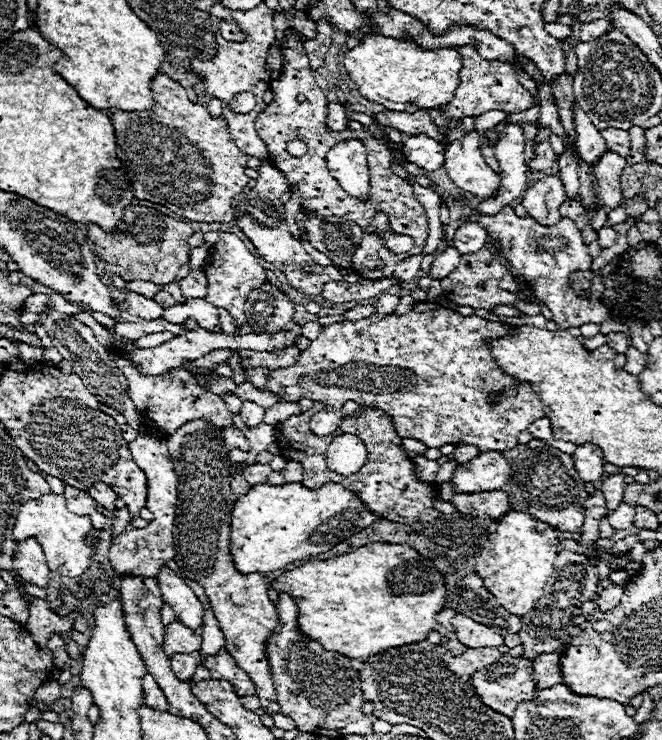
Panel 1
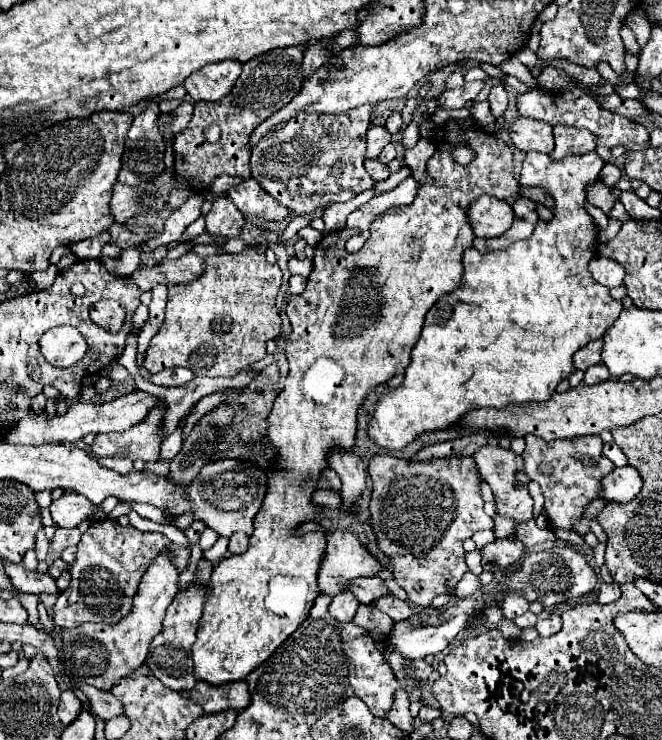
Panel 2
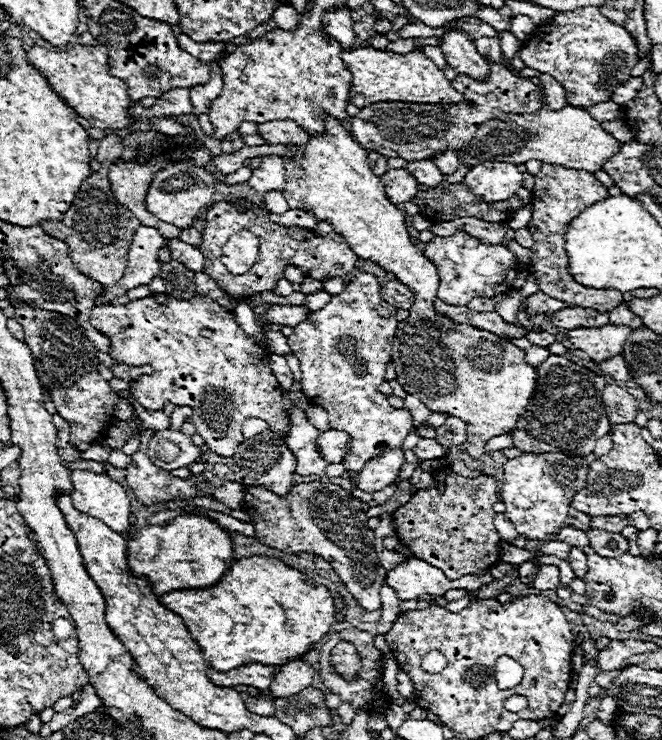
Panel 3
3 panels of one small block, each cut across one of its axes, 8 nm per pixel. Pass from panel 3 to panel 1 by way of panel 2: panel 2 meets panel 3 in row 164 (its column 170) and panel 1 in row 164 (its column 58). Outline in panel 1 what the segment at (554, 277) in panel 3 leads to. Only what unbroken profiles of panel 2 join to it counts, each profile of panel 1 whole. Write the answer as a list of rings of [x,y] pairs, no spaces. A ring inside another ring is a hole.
[[[604,152],[602,158],[594,164],[596,180],[598,180],[598,204],[604,206],[606,214],[622,204],[622,190],[620,190],[620,174],[626,166],[626,158],[614,152]]]

